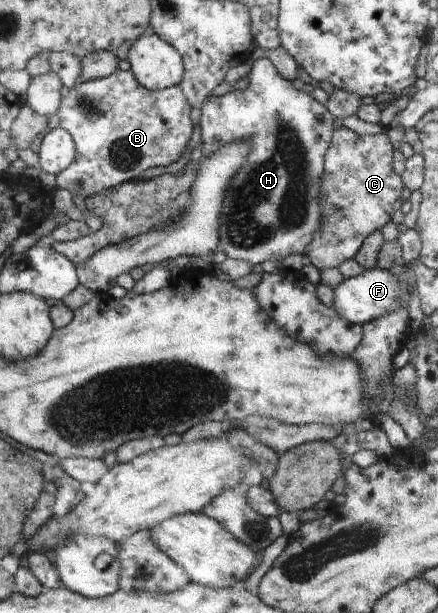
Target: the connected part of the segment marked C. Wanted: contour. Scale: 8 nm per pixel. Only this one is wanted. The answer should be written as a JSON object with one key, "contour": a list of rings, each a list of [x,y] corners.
{"contour":[[[344,126],[334,130],[321,182],[321,229],[304,252],[306,262],[318,269],[338,267],[353,258],[367,236],[390,221],[405,187],[392,169],[392,153],[385,132],[360,136]]]}

